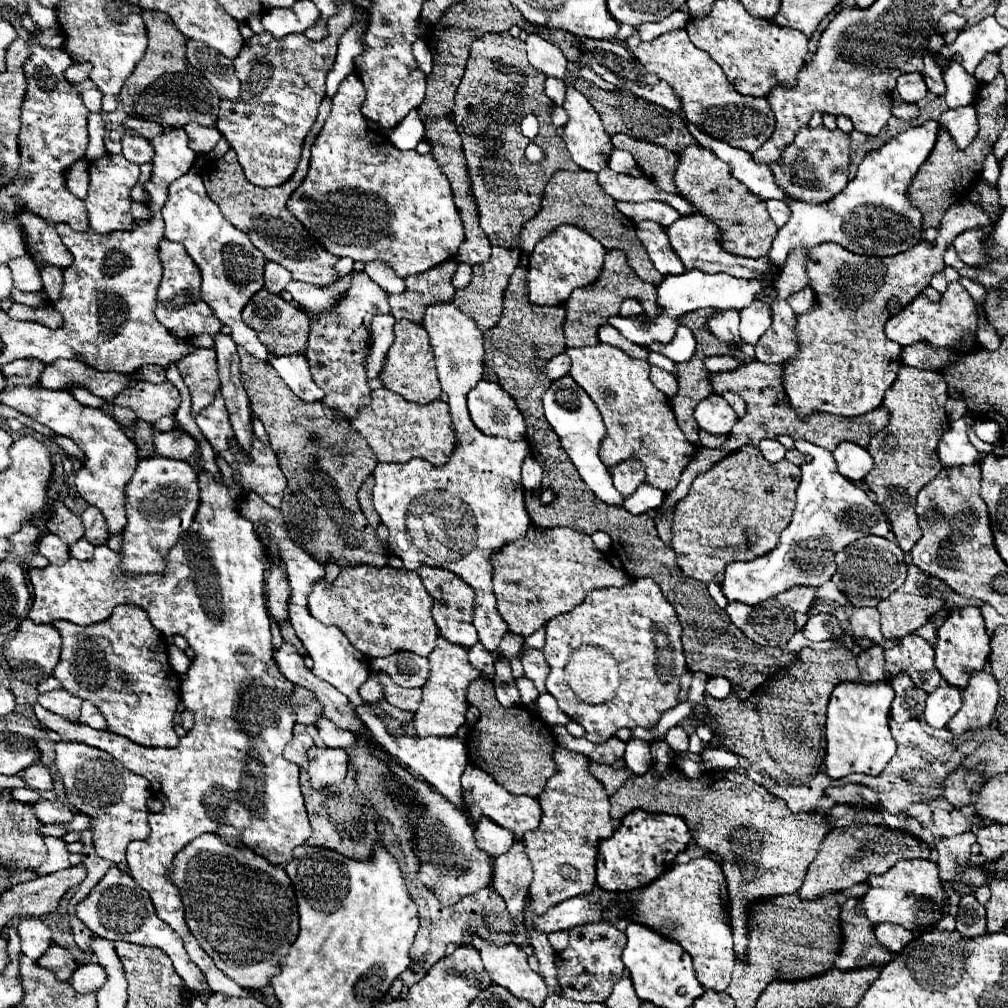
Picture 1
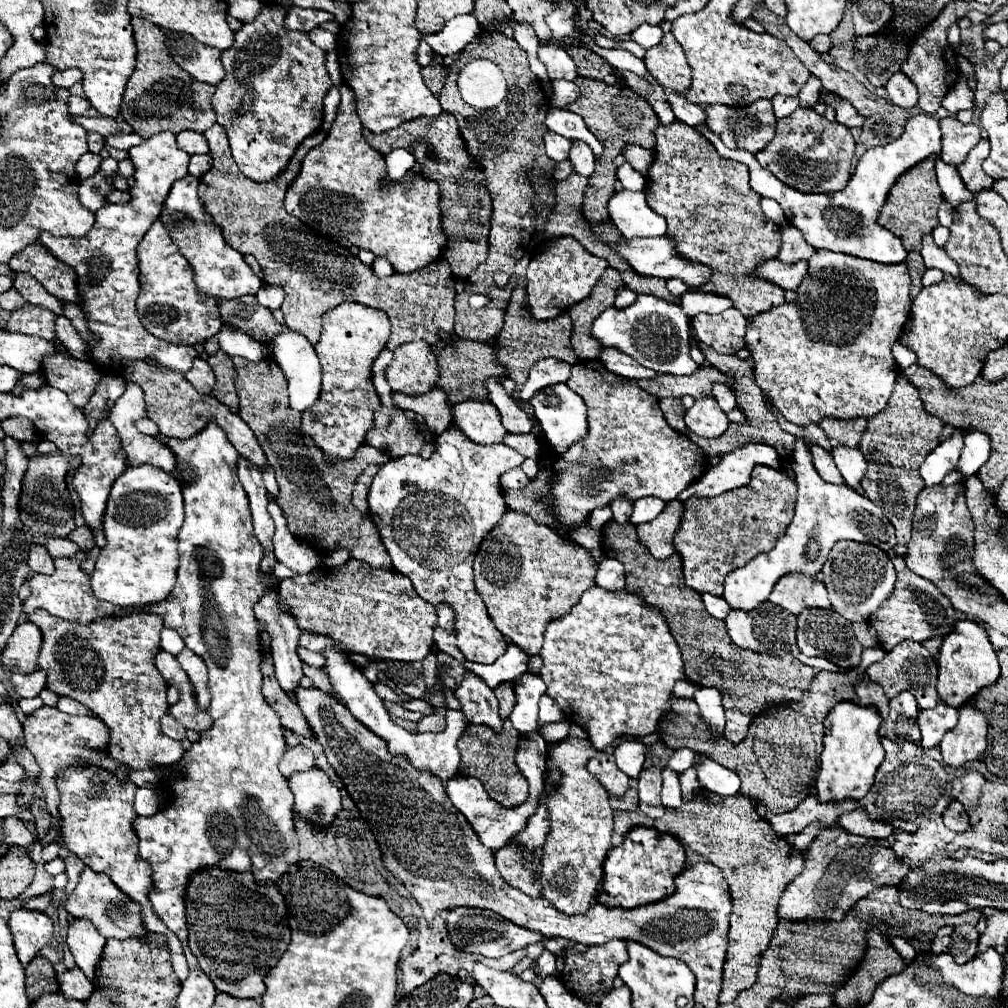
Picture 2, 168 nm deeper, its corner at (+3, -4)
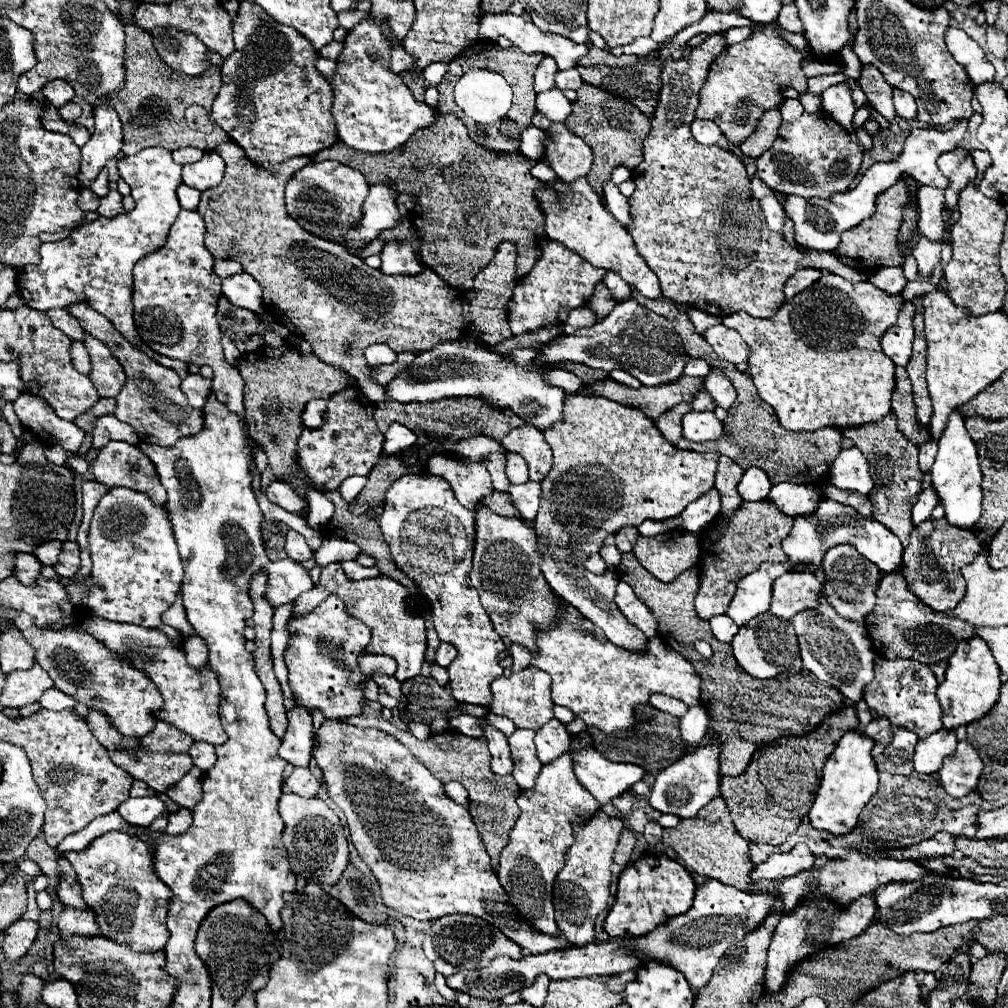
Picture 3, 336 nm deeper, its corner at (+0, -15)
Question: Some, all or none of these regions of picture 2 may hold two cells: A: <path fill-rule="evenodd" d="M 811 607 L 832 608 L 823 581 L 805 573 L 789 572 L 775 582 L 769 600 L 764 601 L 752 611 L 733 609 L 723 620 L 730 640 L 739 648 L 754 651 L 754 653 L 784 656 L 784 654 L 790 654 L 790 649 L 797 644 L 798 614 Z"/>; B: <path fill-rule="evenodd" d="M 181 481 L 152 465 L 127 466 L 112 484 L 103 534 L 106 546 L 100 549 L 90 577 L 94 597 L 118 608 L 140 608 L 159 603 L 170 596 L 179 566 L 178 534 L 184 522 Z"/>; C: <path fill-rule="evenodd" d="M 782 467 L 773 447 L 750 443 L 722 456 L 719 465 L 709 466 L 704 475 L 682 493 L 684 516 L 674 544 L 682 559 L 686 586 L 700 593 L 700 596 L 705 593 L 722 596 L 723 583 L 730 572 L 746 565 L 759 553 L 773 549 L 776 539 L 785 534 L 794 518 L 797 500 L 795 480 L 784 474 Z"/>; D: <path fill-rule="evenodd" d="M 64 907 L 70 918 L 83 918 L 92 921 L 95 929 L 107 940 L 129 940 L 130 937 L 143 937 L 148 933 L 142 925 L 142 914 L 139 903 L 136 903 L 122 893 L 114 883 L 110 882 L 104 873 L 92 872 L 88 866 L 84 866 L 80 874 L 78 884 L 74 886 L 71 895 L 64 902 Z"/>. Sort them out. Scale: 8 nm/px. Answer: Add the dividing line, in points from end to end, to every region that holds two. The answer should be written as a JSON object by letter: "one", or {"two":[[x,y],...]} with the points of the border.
{"A":{"two":[[769,599],[774,604],[797,615]]},"B":"one","C":{"two":[[781,470],[758,464],[745,485],[716,496],[692,497],[683,502]]},"D":"one"}

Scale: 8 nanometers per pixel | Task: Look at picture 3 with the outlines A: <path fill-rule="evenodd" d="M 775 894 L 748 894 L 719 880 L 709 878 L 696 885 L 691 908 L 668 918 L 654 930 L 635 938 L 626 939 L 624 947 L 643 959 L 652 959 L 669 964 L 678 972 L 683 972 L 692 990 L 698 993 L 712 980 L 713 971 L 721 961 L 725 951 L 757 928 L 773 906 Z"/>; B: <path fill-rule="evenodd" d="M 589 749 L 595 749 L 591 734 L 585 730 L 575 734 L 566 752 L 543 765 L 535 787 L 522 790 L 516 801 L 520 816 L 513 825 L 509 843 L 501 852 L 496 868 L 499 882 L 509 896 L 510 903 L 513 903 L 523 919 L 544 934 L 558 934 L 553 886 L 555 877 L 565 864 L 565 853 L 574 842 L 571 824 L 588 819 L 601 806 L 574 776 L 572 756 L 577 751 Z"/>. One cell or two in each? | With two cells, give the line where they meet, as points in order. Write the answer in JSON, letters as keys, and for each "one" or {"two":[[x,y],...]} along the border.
{"A":"one","B":"one"}

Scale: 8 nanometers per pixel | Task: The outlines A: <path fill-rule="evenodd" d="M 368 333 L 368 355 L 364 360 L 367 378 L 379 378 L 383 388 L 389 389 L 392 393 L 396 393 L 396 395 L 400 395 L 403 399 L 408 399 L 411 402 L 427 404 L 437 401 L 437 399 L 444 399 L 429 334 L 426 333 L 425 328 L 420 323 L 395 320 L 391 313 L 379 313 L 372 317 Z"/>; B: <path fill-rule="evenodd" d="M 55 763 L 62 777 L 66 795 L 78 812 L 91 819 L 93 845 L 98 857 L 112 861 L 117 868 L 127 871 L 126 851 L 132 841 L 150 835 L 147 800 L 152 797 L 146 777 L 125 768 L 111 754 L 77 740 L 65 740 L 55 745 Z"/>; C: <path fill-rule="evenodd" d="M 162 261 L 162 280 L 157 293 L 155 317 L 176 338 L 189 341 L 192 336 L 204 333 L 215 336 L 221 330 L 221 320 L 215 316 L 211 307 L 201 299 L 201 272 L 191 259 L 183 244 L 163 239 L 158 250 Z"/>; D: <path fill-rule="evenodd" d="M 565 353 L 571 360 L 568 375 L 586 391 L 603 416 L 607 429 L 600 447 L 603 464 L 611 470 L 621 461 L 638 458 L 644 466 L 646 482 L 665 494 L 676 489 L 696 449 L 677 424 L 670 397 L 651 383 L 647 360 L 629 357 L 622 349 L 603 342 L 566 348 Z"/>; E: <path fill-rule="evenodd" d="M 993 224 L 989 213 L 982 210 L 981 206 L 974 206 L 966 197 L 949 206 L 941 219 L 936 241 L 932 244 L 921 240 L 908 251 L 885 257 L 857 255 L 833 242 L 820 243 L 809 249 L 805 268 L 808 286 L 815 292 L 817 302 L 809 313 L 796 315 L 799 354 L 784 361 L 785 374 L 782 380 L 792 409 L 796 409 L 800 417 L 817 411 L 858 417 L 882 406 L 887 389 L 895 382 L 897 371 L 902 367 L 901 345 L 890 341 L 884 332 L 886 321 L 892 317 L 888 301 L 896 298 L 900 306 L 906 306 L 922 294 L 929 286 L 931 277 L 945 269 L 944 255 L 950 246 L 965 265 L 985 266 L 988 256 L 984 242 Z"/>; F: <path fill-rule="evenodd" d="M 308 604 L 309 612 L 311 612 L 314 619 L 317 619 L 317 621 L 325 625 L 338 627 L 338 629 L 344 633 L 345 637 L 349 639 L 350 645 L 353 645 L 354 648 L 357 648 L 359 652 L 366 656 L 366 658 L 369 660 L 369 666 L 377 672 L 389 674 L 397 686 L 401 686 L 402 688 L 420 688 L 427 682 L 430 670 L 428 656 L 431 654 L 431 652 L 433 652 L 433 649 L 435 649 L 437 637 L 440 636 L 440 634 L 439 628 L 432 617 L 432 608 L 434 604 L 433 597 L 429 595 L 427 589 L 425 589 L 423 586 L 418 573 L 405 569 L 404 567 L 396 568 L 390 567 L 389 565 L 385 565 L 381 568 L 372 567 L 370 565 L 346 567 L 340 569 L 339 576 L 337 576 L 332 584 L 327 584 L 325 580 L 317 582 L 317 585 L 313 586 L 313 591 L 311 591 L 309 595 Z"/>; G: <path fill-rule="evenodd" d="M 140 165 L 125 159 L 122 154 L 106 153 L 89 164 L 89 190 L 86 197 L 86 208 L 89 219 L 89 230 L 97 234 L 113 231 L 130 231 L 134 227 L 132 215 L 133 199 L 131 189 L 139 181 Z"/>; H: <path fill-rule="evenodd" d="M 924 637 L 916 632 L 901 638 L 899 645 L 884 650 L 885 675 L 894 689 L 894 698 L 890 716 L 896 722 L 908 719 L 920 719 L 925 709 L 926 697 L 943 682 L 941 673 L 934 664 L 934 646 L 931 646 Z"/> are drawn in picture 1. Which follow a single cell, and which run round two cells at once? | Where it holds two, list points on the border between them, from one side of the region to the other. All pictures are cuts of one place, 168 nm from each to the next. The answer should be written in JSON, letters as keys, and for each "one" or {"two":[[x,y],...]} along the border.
{"A":{"two":[[396,320],[393,325],[393,340],[385,354],[383,364],[378,370],[378,377]]},"B":"one","C":"one","D":"one","E":{"two":[[991,226],[969,228],[961,232],[952,241],[952,245]]},"F":{"two":[[427,658],[409,650],[397,650],[384,657],[368,659]]},"G":"one","H":{"two":[[889,679],[899,671],[904,671],[927,694]]}}

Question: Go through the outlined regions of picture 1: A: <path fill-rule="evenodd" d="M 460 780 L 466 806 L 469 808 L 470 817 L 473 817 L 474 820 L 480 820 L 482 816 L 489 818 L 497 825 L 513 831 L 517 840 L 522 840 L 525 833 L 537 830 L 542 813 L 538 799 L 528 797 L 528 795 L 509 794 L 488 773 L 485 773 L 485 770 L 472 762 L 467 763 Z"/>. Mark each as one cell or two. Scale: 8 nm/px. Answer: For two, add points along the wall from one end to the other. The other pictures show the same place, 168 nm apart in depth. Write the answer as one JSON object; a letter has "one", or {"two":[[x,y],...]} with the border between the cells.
{"A":"one"}

